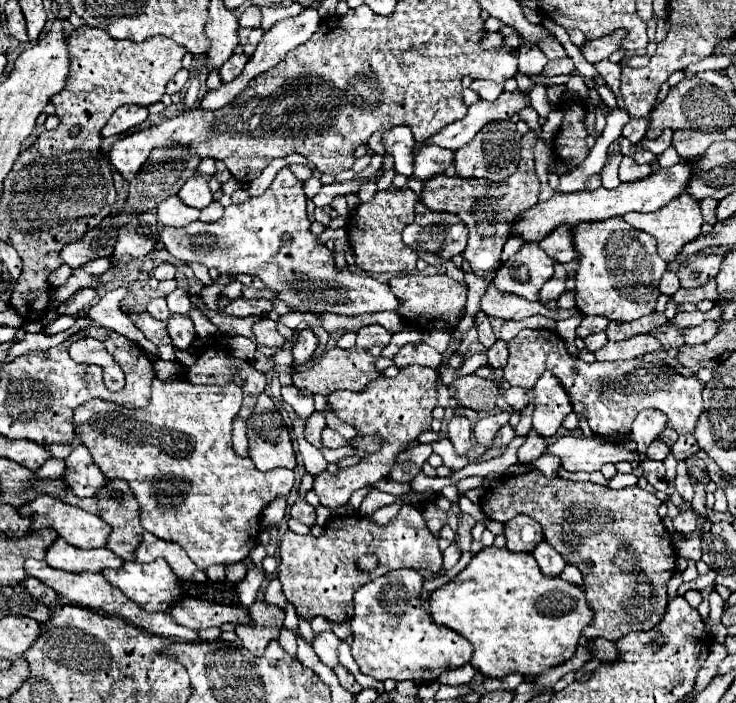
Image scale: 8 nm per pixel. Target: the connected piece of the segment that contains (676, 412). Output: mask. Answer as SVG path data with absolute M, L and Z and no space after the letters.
M521 330L513 340L507 342L509 362L503 368L505 380L511 386L533 388L537 378L545 370L553 370L553 374L565 386L575 414L583 412L589 420L589 426L595 434L611 436L611 440L623 440L631 432L631 422L643 408L657 408L667 414L667 426L677 430L679 434L693 432L697 416L703 408L701 390L703 382L695 376L683 378L675 374L661 358L661 354L645 354L635 360L623 362L593 362L587 364L583 360L571 358L565 350L559 334L551 330Z

